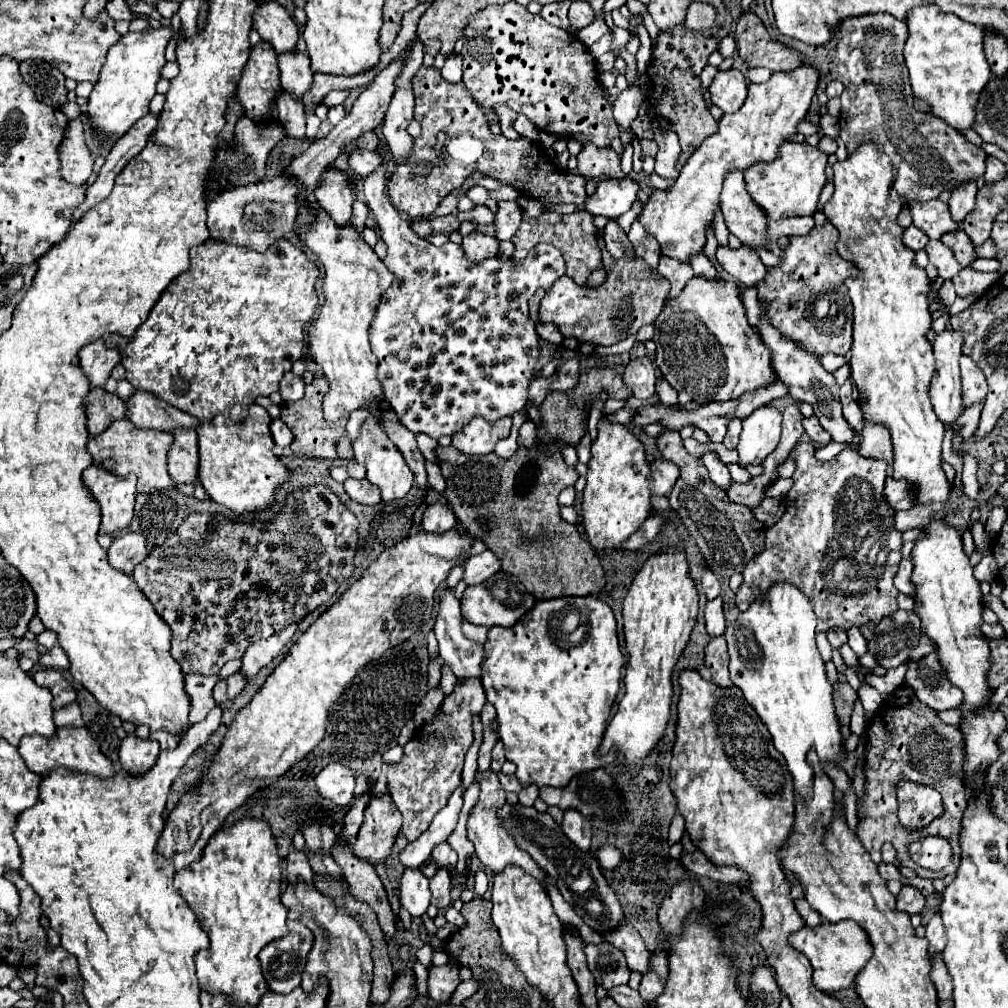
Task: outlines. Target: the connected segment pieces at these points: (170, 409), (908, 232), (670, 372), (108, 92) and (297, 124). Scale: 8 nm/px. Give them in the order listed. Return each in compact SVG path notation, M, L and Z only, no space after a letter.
M134 392L126 406L126 418L136 428L144 430L174 432L176 428L198 428L200 424L190 414L184 414L182 410L158 400L156 396L150 396L148 392Z
M910 226L910 228L904 230L904 244L906 244L908 248L912 248L914 252L926 248L928 240L930 240L930 238L928 238L922 230L918 230L916 226Z
M694 276L680 296L664 304L664 310L660 312L654 326L656 366L676 392L688 392L696 404L706 404L712 400L736 400L744 392L756 392L756 388L770 386L778 380L772 366L772 352L766 348L756 328L748 324L746 308L734 282L704 280L700 276Z
M162 26L158 30L150 28L146 32L128 32L110 46L106 64L88 98L88 122L94 136L102 142L118 142L142 116L148 114L150 100L156 94L156 82L168 62L164 50L172 34L172 26Z
M282 92L282 96L278 96L276 108L278 108L278 120L286 130L286 134L290 138L306 140L306 114L302 100L294 100L292 96L286 96L286 92Z

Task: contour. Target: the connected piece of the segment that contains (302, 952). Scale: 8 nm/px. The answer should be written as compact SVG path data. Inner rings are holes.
M290 920L290 932L260 952L262 974L272 992L290 994L300 986L300 976L306 968L306 956L312 944L312 930L302 922Z

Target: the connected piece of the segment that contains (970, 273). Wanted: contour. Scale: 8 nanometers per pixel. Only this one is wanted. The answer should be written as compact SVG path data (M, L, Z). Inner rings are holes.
M964 268L958 276L952 278L956 286L956 294L962 298L984 294L996 280L998 280L998 272L986 274L986 272L976 272L972 268Z

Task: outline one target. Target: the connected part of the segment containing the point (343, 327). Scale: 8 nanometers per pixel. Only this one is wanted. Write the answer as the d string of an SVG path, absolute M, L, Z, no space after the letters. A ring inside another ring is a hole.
M318 208L314 228L300 236L324 264L324 306L308 330L314 362L330 382L330 392L324 396L324 420L338 422L350 418L358 408L366 408L378 422L382 420L382 406L386 402L382 384L376 378L378 360L370 350L370 324L382 294L392 284L394 274L376 256L376 252L358 236L352 224L340 228L328 220L326 212Z

